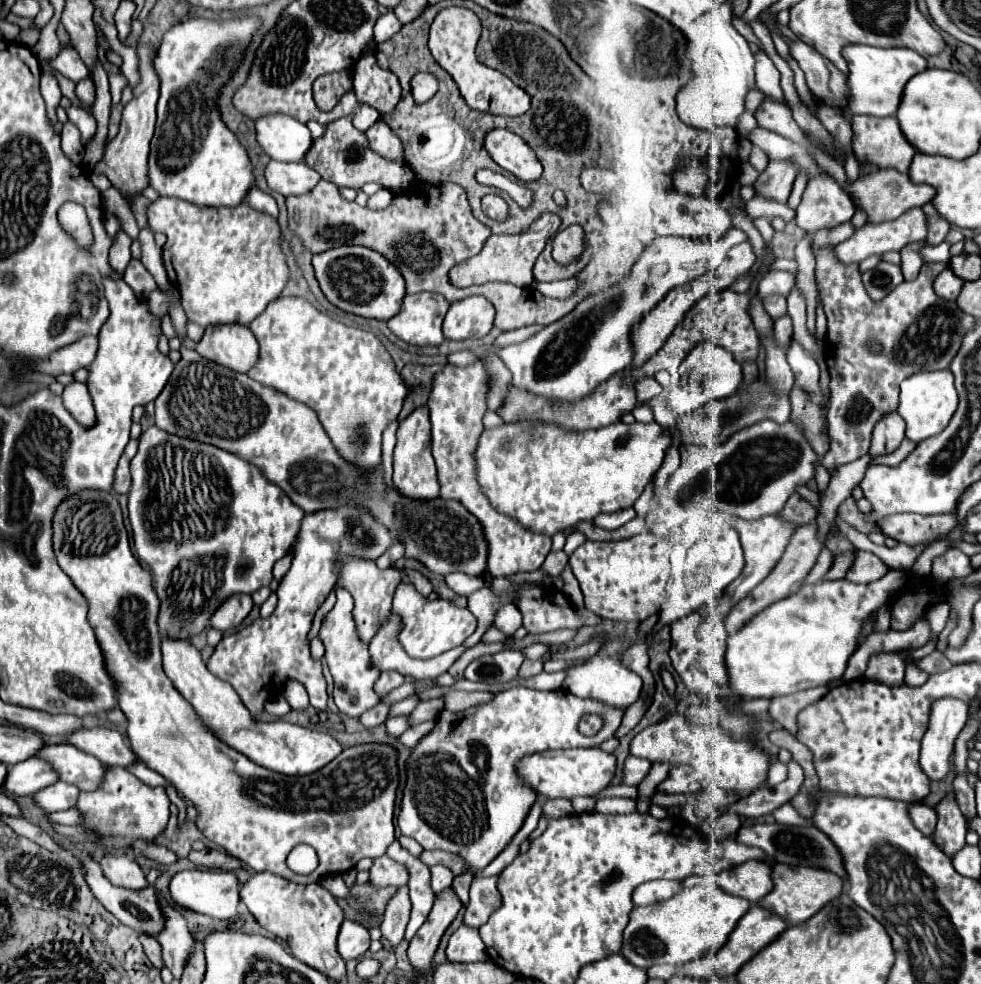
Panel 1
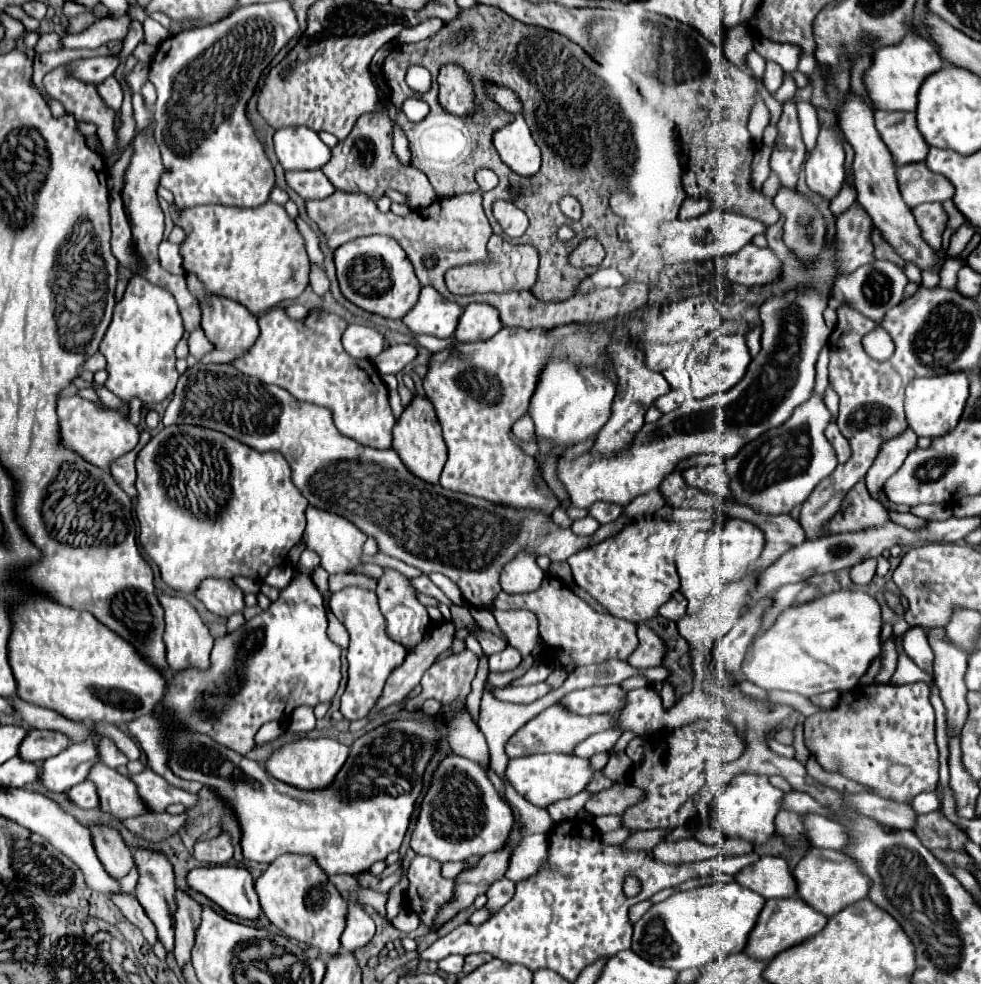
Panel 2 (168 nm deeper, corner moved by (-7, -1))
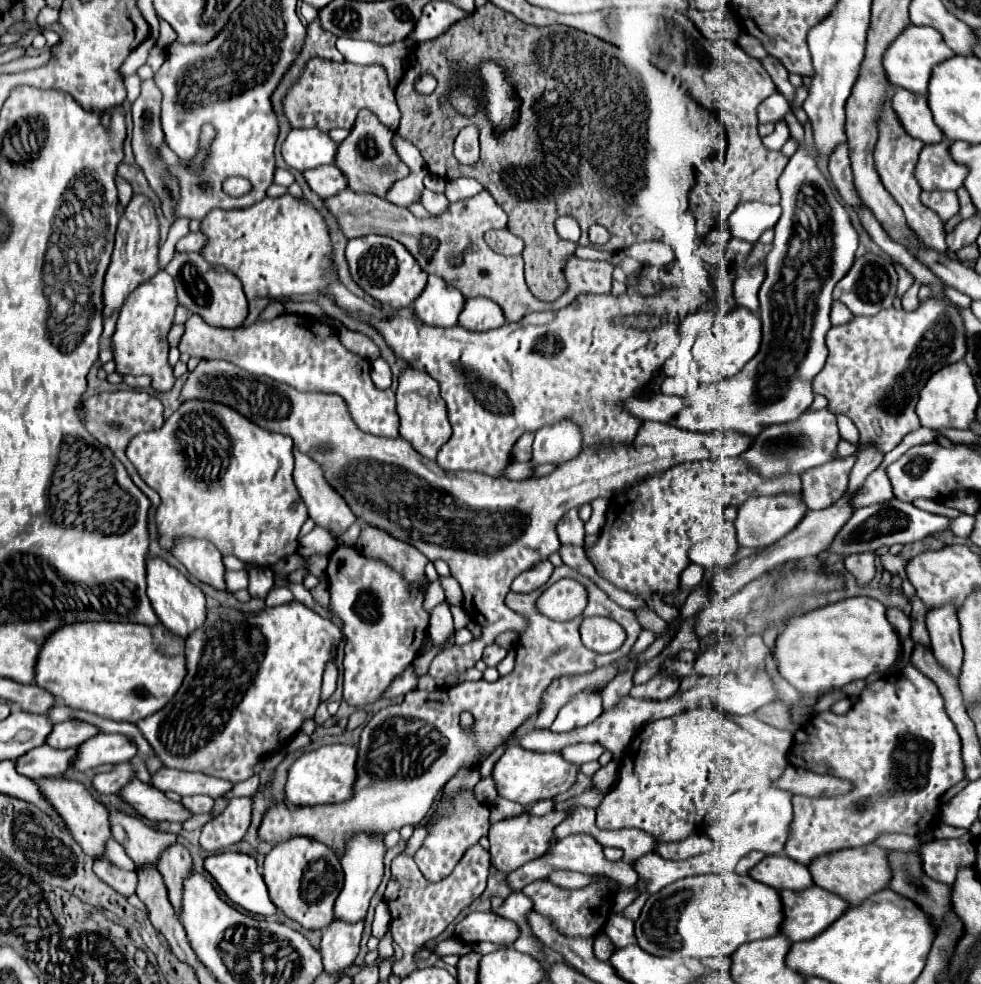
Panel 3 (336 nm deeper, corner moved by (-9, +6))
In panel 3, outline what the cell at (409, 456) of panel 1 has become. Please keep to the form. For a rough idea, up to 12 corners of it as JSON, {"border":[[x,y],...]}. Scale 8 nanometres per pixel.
{"border":[[408,368],[396,390],[400,436],[428,460],[450,440],[438,382]]}

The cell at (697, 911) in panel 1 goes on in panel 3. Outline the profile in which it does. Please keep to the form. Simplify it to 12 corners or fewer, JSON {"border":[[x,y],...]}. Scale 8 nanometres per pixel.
{"border":[[748,874],[652,894],[636,920],[654,956],[730,956],[776,936],[780,896]]}

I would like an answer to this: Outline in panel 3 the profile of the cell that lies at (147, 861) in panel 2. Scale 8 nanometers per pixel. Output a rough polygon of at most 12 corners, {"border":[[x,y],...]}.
{"border":[[110,810],[114,840],[136,868],[156,866],[176,834]]}

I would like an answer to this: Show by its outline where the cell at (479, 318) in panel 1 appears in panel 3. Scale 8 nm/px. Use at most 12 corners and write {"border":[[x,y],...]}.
{"border":[[470,298],[460,326],[486,332],[506,322],[500,306],[488,298]]}

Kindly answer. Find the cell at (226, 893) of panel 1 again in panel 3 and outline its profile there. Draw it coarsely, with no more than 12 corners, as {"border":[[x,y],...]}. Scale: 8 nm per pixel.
{"border":[[240,852],[204,860],[232,904],[270,916],[268,898],[256,860]]}

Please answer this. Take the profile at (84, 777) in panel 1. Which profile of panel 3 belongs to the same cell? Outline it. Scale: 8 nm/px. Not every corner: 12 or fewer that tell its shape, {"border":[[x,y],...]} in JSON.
{"border":[[138,778],[120,796],[148,820],[184,822],[192,814]]}

